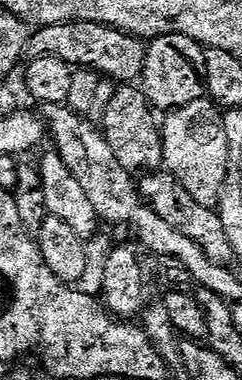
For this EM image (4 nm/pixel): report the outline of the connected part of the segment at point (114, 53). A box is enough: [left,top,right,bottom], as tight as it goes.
[26,23,145,85]

